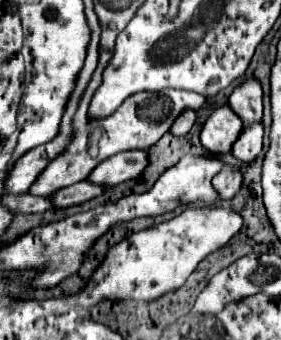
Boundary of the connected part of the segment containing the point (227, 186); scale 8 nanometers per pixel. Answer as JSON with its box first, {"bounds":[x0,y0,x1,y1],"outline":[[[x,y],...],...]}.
{"bounds":[213,166,241,200],"outline":[[[225,166],[221,174],[213,178],[213,188],[217,188],[217,194],[221,200],[231,200],[239,188],[241,188],[241,172],[235,166]]]}

